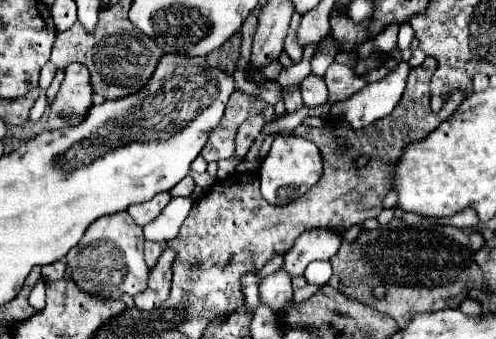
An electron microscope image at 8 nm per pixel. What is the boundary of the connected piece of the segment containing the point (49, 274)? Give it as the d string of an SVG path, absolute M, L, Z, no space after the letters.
M57 261L57 263L51 263L47 267L43 267L43 279L47 283L51 281L57 281L57 279L63 279L65 277L65 261Z

